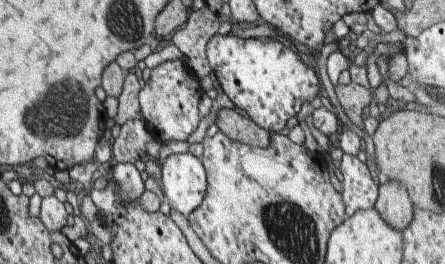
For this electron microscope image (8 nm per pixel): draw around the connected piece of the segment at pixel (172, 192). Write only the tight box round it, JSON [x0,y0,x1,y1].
[160,153,207,217]

